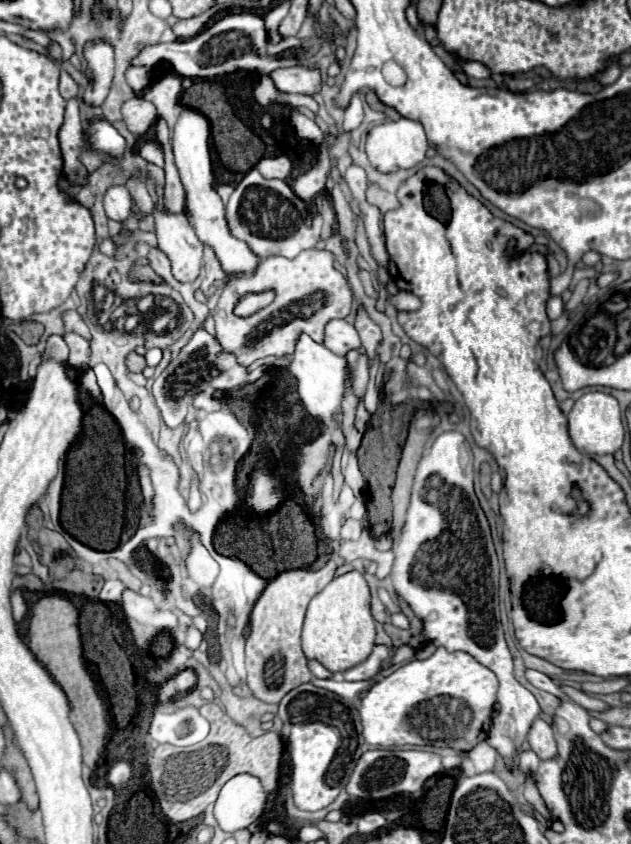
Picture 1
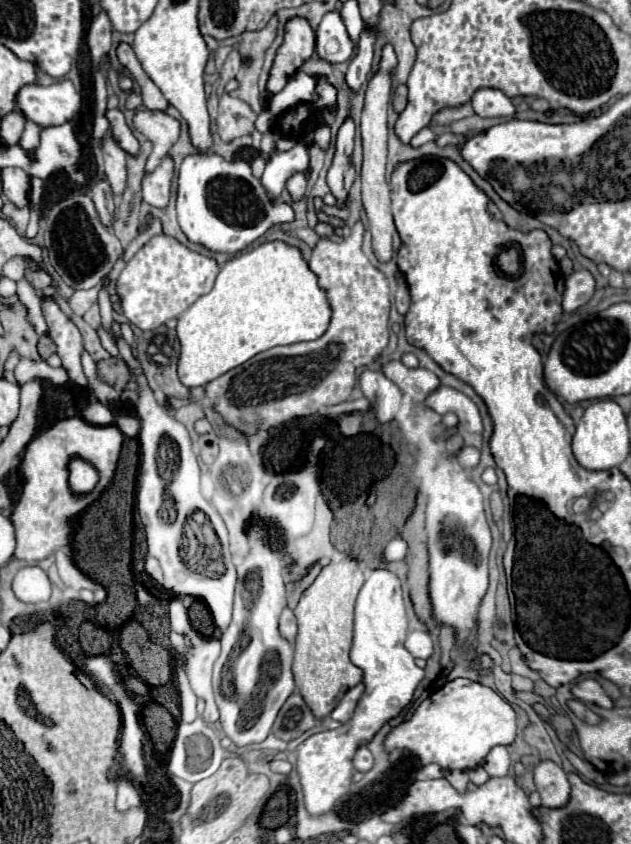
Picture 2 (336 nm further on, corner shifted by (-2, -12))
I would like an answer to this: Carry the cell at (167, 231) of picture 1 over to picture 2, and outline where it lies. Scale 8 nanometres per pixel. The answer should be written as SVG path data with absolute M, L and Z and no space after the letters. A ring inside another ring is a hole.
M164 156L154 172L144 172L142 178L142 200L156 208L166 208L170 200L170 184L174 176L174 160Z

